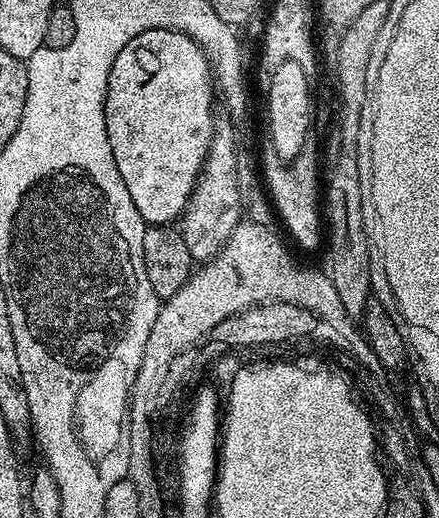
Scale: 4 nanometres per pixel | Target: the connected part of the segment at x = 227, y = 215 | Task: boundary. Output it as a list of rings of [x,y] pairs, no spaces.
[[[223,120],[215,127],[211,133],[211,143],[207,158],[203,161],[203,171],[199,173],[199,178],[195,181],[195,187],[191,193],[190,200],[187,201],[187,209],[183,211],[181,219],[181,229],[185,244],[189,244],[189,252],[196,263],[206,264],[218,254],[227,237],[233,233],[236,226],[241,221],[241,211],[244,209],[241,197],[241,187],[237,180],[237,156],[241,153],[241,146],[235,143],[236,127],[230,121]]]

